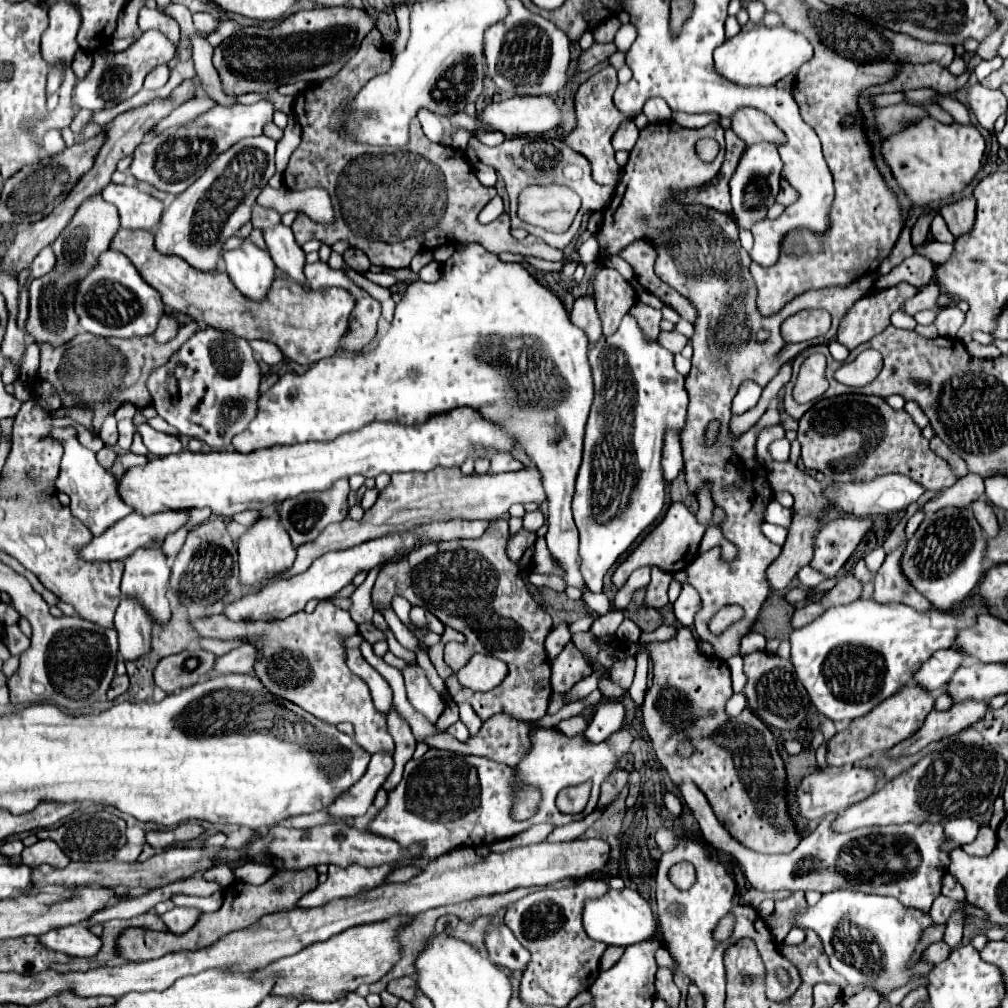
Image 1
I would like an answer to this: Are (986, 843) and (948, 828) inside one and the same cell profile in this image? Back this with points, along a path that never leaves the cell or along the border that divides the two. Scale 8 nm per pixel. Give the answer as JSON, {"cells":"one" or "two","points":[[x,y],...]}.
{"cells":"two","points":[[964,848],[966,844],[972,843],[977,838],[978,830],[980,829],[980,827]]}

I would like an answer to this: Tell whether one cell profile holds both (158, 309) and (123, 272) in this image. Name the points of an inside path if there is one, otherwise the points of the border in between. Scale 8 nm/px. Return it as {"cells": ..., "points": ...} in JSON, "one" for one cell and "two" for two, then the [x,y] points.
{"cells":"one","points":[[144,298]]}

